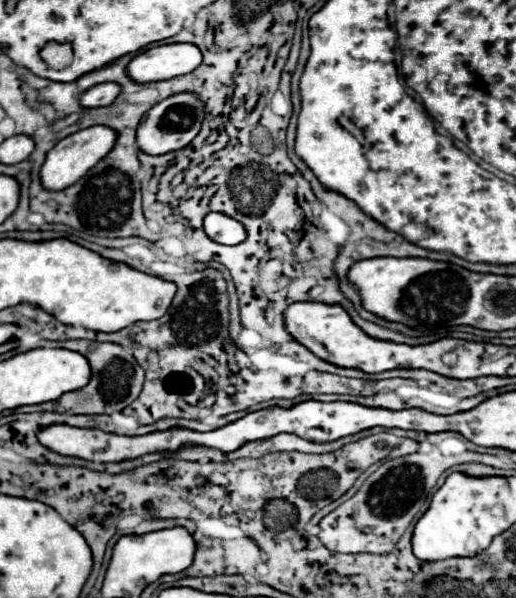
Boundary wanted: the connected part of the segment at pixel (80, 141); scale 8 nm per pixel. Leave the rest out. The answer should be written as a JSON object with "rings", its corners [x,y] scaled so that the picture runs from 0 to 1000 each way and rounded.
{"rings":[[[180,209],[180,212],[157,216],[157,219],[126,229],[126,232],[118,232],[107,242],[107,249],[99,249],[99,256],[91,256],[91,266],[79,279],[83,313],[91,313],[99,319],[114,319],[114,316],[126,316],[126,313],[141,309],[145,303],[153,303],[176,279],[184,279],[223,246],[227,229],[231,229],[231,222],[215,212]]]}

